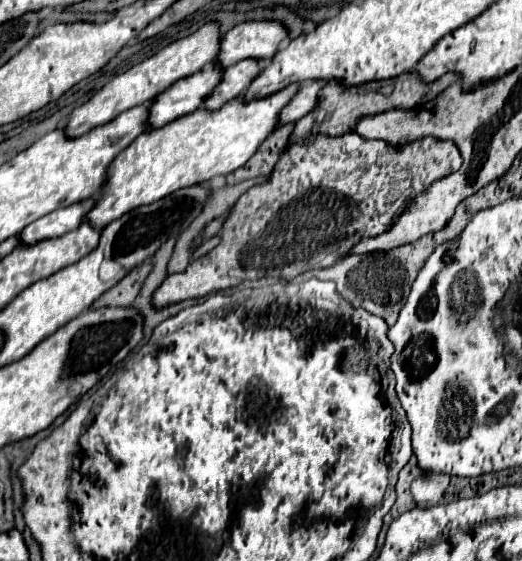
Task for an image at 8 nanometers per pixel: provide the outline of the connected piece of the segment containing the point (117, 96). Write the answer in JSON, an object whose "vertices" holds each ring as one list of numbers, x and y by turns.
{"vertices":[[207,23,199,31,195,31,193,35,167,45,157,55,145,59,143,63,131,67,123,75,111,79,87,103,83,103,81,107,77,107,77,109,71,111,71,115,63,123,65,135,67,137,81,137,87,131,91,131,93,127,109,123,111,119,115,119,123,111,127,111,131,107,137,107,137,105,143,105,145,101,149,101,155,95,159,95,165,87,171,87,175,81,185,79,189,75,201,71,203,67,209,65,209,59,213,57,213,43,217,43,217,35,221,35,219,27,215,23]]}

